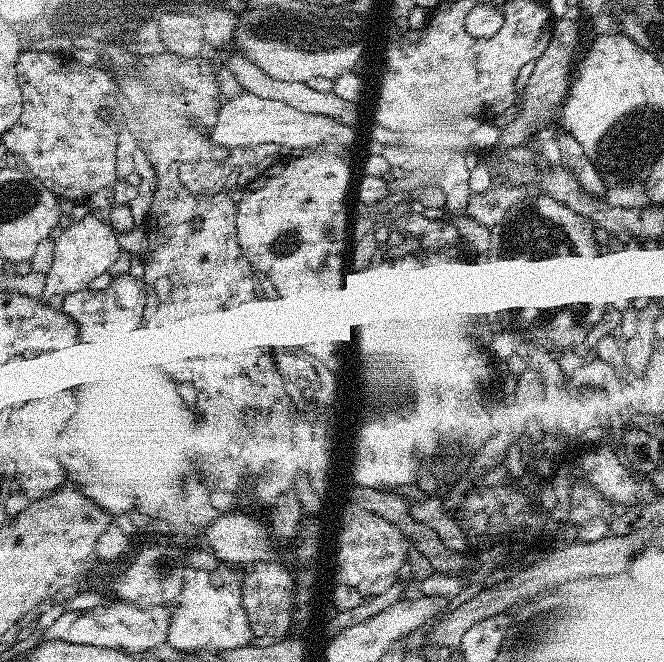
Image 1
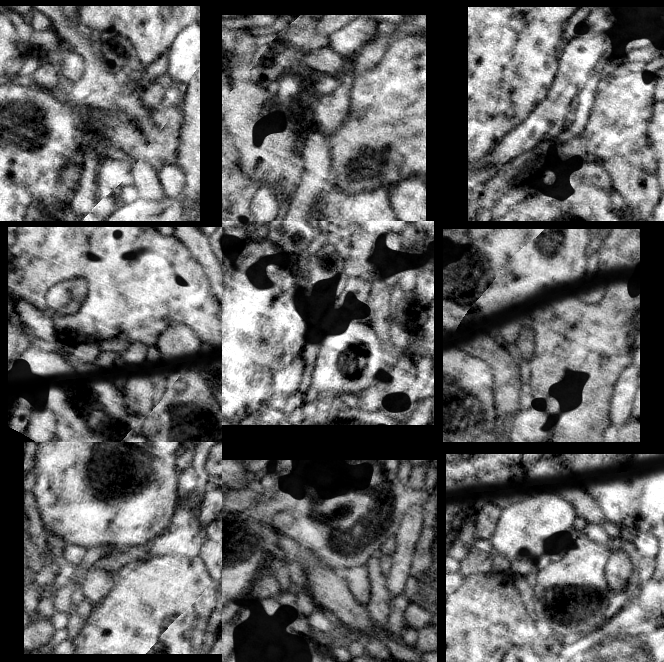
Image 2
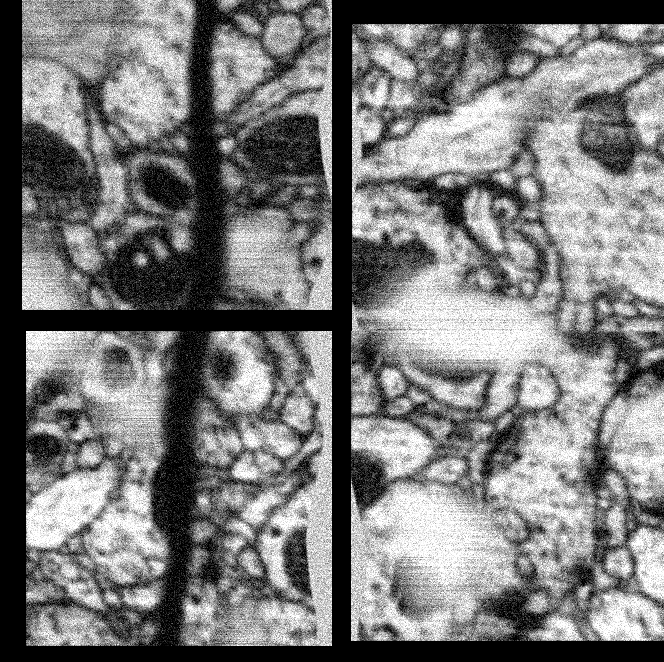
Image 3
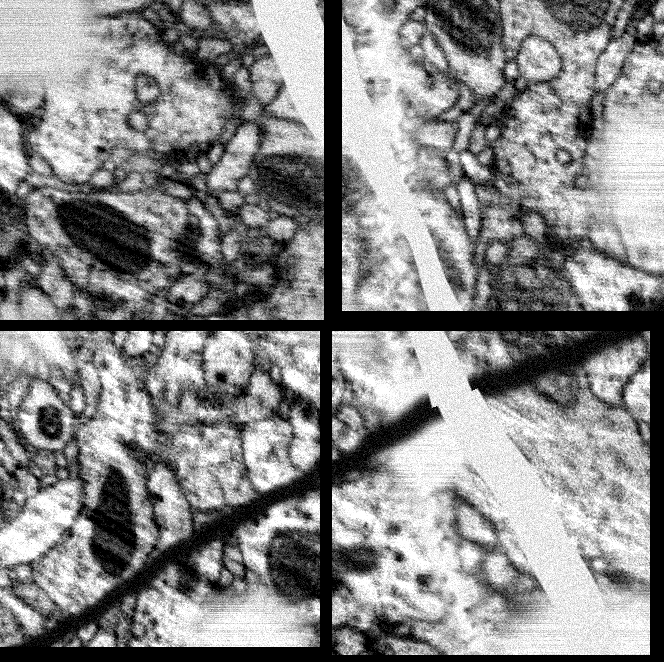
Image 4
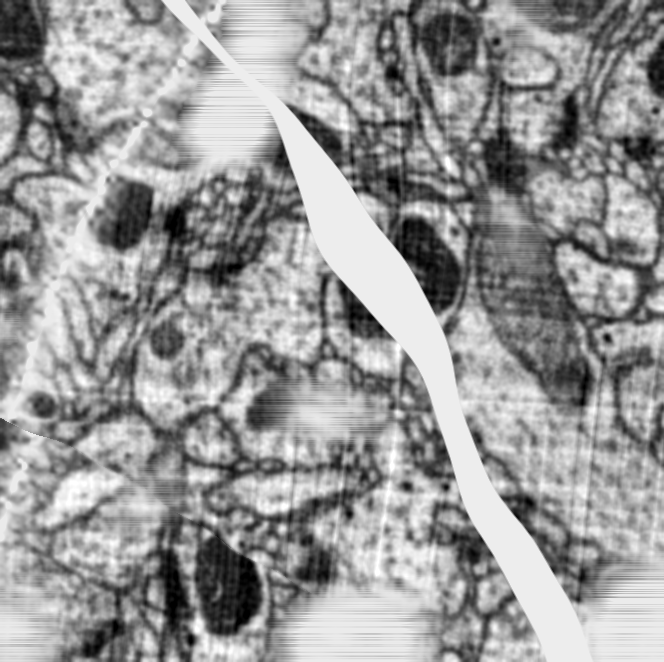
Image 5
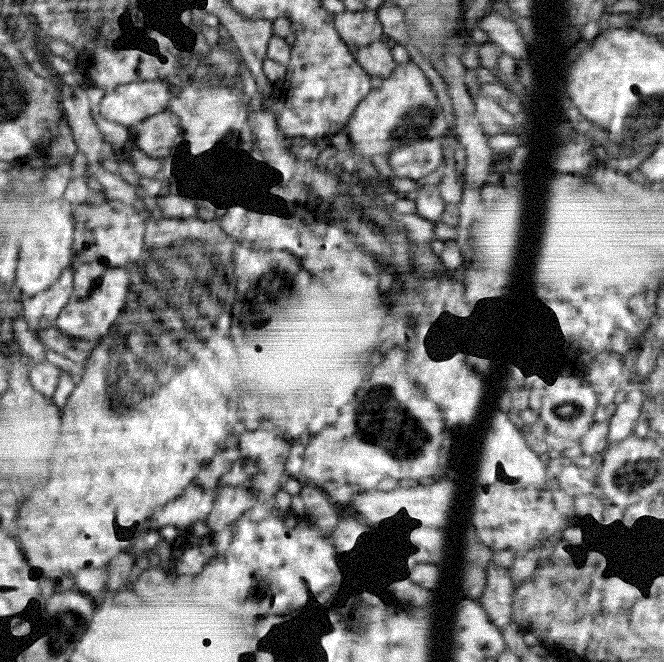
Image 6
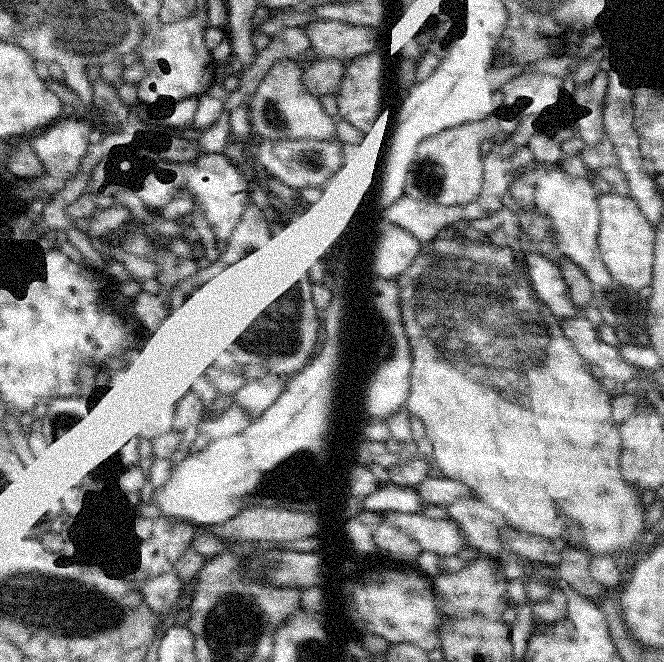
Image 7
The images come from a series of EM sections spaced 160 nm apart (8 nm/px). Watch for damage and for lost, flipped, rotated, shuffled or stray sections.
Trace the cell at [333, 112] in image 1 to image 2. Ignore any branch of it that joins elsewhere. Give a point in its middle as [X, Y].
[508, 385]

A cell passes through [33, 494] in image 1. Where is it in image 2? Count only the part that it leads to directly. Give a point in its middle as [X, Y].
[414, 203]

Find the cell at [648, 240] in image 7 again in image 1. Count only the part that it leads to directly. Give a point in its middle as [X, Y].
[87, 250]

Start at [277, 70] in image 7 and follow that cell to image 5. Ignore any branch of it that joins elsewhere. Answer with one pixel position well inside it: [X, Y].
[313, 120]

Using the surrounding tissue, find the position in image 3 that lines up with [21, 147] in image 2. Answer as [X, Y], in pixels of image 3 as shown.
[377, 258]

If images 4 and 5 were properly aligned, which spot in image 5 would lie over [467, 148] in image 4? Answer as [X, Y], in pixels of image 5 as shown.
[449, 149]

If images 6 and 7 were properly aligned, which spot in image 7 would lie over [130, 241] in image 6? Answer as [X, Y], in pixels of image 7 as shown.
[523, 230]

